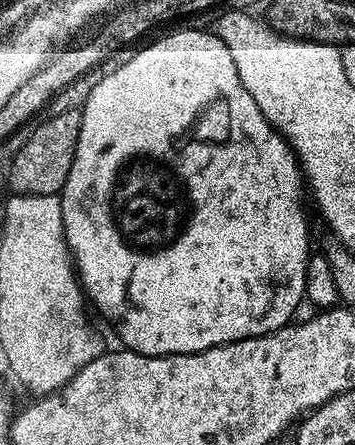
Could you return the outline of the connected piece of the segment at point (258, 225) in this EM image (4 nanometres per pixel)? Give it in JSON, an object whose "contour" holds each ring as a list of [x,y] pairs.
{"contour":[[[189,30],[174,31],[171,35],[166,35],[163,39],[158,39],[155,43],[150,43],[147,47],[139,46],[135,57],[128,65],[123,65],[115,71],[107,70],[99,78],[90,95],[85,96],[81,104],[82,125],[80,127],[80,137],[76,145],[76,153],[72,161],[72,169],[68,173],[68,181],[60,192],[63,207],[63,229],[65,231],[66,246],[72,256],[73,266],[76,268],[77,278],[80,280],[82,289],[98,306],[99,311],[106,319],[118,319],[118,335],[122,338],[121,346],[127,351],[134,351],[138,355],[191,355],[197,351],[207,351],[213,347],[222,347],[226,343],[235,343],[241,339],[251,339],[272,333],[276,329],[287,326],[295,318],[298,306],[303,305],[306,299],[305,277],[308,273],[308,265],[312,256],[310,249],[310,227],[306,224],[306,203],[302,200],[302,187],[304,191],[304,172],[299,164],[298,156],[294,154],[290,144],[282,138],[281,133],[272,126],[260,113],[260,105],[252,101],[252,93],[244,89],[240,81],[240,73],[236,73],[236,61],[232,61],[232,53],[220,37],[209,30]]]}

